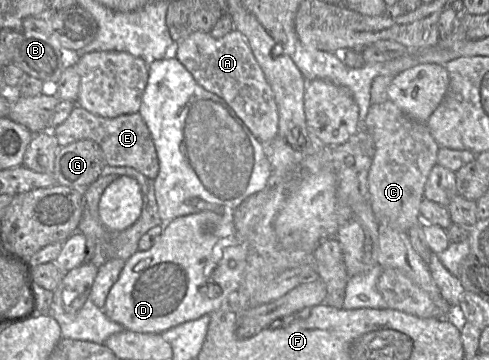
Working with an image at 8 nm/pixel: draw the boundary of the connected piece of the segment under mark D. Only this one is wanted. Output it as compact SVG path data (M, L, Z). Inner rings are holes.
M202 211L178 217L171 222L162 221L160 226L163 231L153 246L147 251L137 251L125 262L118 280L111 287L105 305L102 308L109 319L122 325L125 330L139 333L162 334L177 325L198 319L205 314L213 313L220 306L228 302L230 295L236 292L241 284L247 263L247 248L245 241L243 241L235 228L231 212Z

